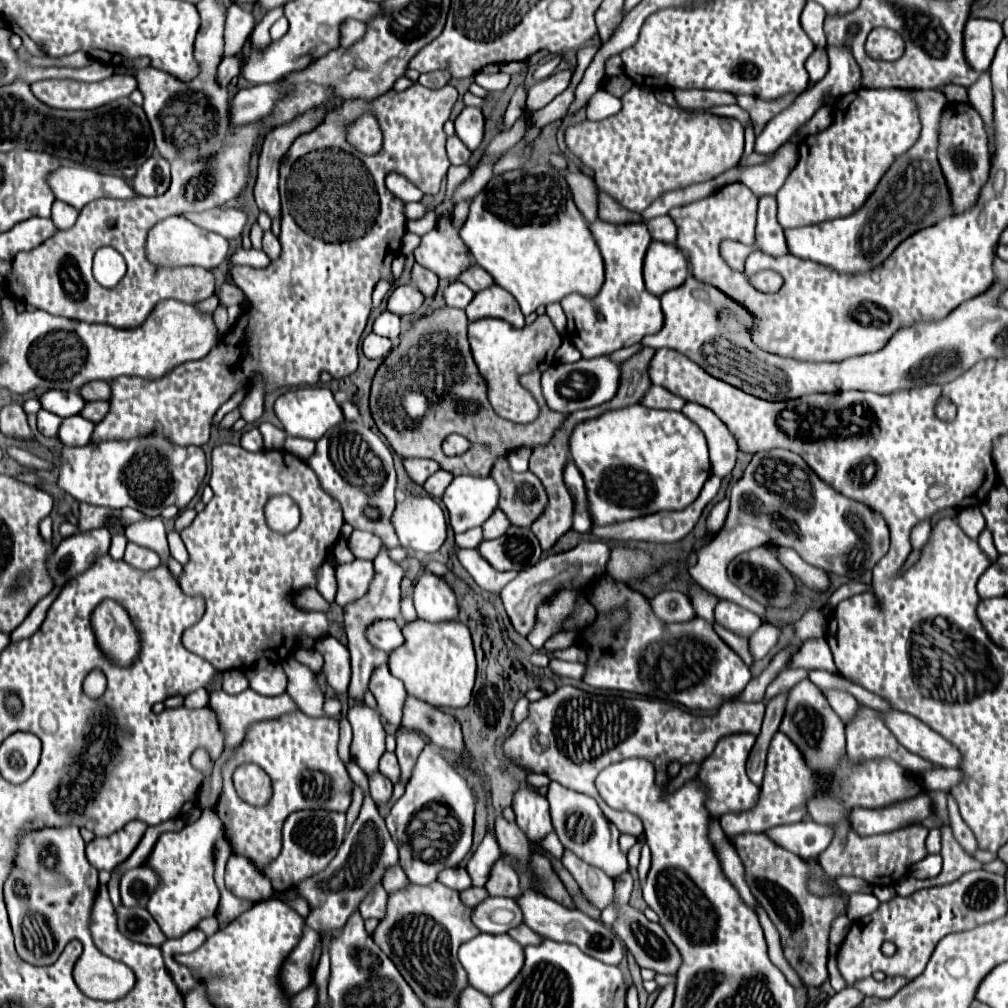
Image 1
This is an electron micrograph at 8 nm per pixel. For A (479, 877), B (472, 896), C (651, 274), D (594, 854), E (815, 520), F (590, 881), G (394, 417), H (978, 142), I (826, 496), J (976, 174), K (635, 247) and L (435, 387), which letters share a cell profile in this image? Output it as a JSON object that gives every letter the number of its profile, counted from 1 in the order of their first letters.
{"A":1,"B":2,"C":3,"D":4,"E":5,"F":6,"G":7,"H":8,"I":5,"J":8,"K":9,"L":7}

